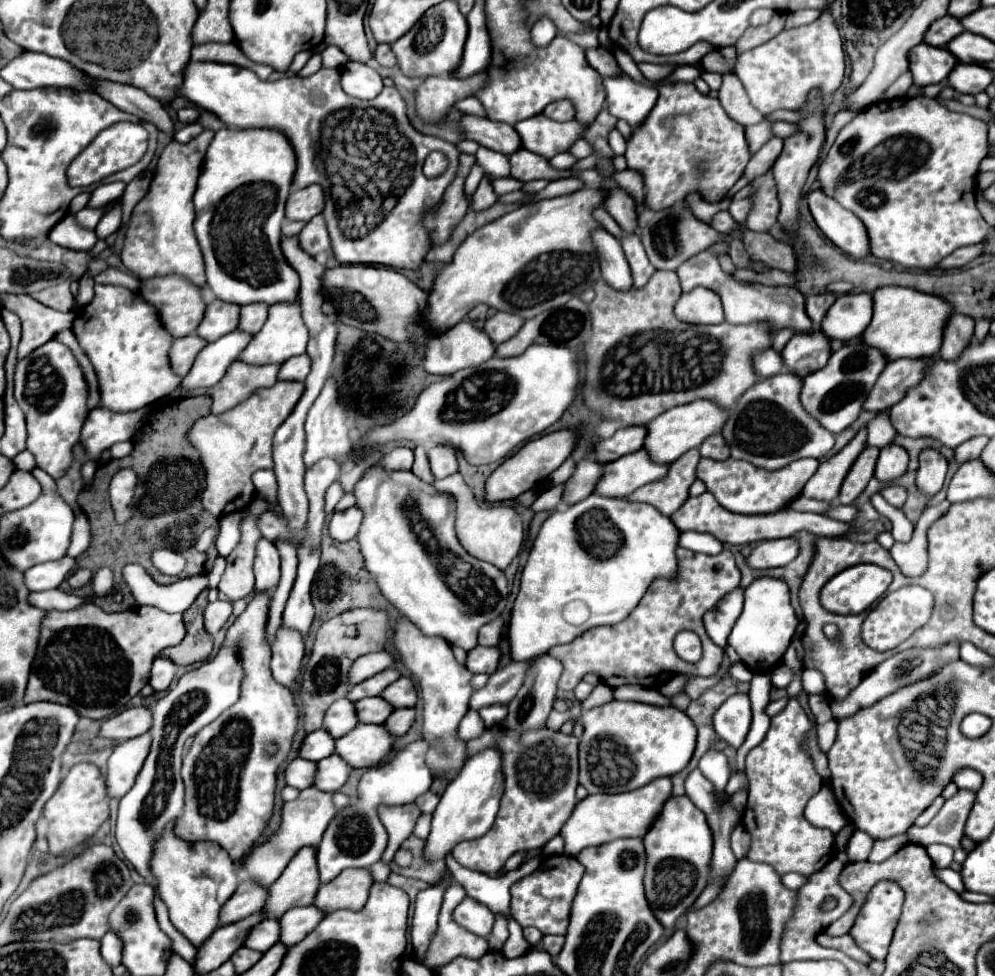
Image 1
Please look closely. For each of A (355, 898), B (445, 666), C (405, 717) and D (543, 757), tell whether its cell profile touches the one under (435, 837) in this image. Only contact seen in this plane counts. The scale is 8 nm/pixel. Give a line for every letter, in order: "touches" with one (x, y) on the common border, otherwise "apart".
A: apart
B: touches (462, 767)
C: apart
D: touches (502, 770)

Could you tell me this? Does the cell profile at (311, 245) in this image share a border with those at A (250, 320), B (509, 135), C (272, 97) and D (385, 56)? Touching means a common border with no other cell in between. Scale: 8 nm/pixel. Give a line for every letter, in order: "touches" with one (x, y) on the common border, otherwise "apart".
A: apart
B: apart
C: touches (326, 230)
D: apart

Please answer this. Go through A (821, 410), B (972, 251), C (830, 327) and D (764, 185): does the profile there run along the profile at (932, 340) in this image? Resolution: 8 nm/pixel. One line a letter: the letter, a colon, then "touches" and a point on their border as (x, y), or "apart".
A: touches (874, 348)
B: apart
C: touches (871, 316)
D: apart

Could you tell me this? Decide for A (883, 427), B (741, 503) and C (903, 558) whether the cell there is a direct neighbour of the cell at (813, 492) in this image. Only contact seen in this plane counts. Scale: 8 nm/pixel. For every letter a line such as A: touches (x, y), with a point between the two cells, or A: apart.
A: touches (867, 436)
B: touches (811, 476)
C: apart

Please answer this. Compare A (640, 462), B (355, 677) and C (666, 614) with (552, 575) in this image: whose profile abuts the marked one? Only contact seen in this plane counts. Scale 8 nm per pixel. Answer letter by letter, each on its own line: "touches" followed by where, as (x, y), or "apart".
A: touches (608, 497)
B: apart
C: touches (634, 607)

